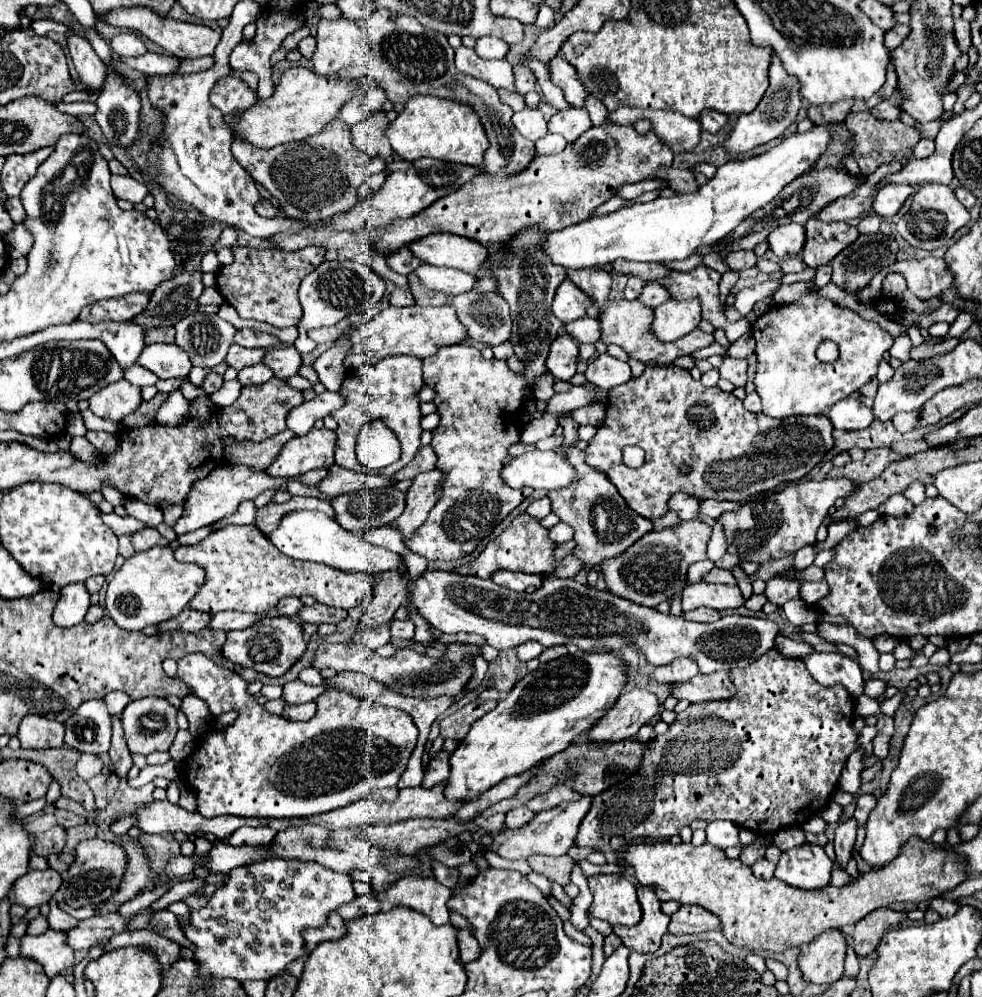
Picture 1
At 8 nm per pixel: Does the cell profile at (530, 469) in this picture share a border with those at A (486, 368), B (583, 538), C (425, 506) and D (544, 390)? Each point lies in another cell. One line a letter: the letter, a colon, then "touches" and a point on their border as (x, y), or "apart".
A: touches (510, 486)
B: touches (571, 480)
C: apart
D: apart

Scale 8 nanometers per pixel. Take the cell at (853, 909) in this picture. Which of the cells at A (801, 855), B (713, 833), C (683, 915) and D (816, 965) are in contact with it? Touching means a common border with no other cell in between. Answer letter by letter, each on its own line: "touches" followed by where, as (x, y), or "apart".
A: touches (799, 888)
B: touches (714, 846)
C: touches (706, 910)
D: touches (820, 933)

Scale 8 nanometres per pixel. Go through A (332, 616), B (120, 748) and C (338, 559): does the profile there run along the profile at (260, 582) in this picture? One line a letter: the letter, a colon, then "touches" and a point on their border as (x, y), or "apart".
A: touches (331, 606)
B: apart
C: touches (318, 562)

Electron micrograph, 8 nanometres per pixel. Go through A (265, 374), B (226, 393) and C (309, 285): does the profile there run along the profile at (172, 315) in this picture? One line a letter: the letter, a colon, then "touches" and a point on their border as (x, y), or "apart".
A: apart
B: apart
C: apart

